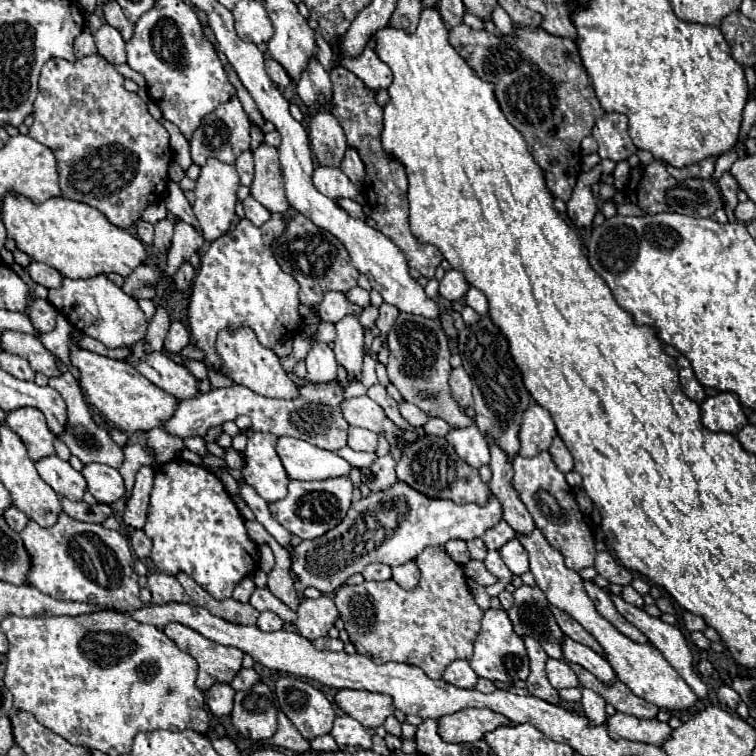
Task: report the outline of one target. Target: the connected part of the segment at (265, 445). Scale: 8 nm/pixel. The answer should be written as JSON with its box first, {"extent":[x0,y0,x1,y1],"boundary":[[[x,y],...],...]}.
{"extent":[243,431,289,503],"boundary":[[[253,431],[247,441],[247,449],[243,451],[245,481],[261,495],[267,503],[275,503],[287,497],[289,477],[285,467],[275,451],[277,435]]]}

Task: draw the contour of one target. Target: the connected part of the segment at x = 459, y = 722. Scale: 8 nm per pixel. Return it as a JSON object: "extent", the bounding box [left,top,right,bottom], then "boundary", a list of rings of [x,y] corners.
{"extent":[437,709,509,743],"boundary":[[[461,709],[437,719],[439,735],[447,743],[469,743],[479,741],[487,731],[497,729],[499,725],[509,725],[505,717],[489,709]]]}

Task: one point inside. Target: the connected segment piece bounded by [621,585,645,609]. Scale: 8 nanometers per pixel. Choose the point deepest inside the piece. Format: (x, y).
(629, 594)

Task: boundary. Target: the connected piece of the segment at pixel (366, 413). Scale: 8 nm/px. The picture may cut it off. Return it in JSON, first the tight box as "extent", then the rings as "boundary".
{"extent":[341,395,399,445],"boundary":[[[367,395],[343,399],[341,413],[349,425],[365,427],[365,429],[375,431],[375,433],[385,433],[389,443],[395,445],[395,439],[399,435],[399,427],[391,419],[387,419],[385,411]]]}

